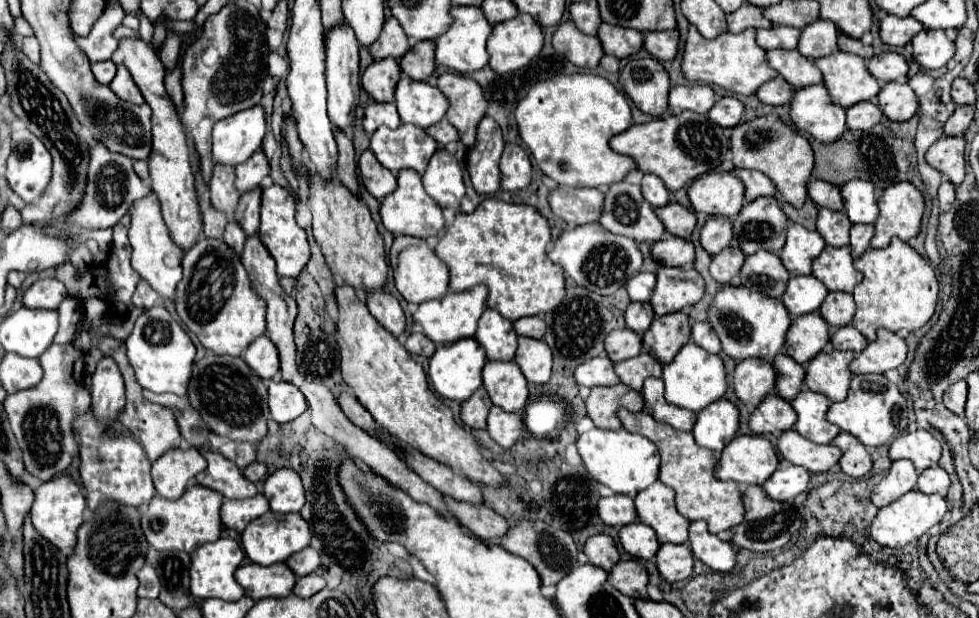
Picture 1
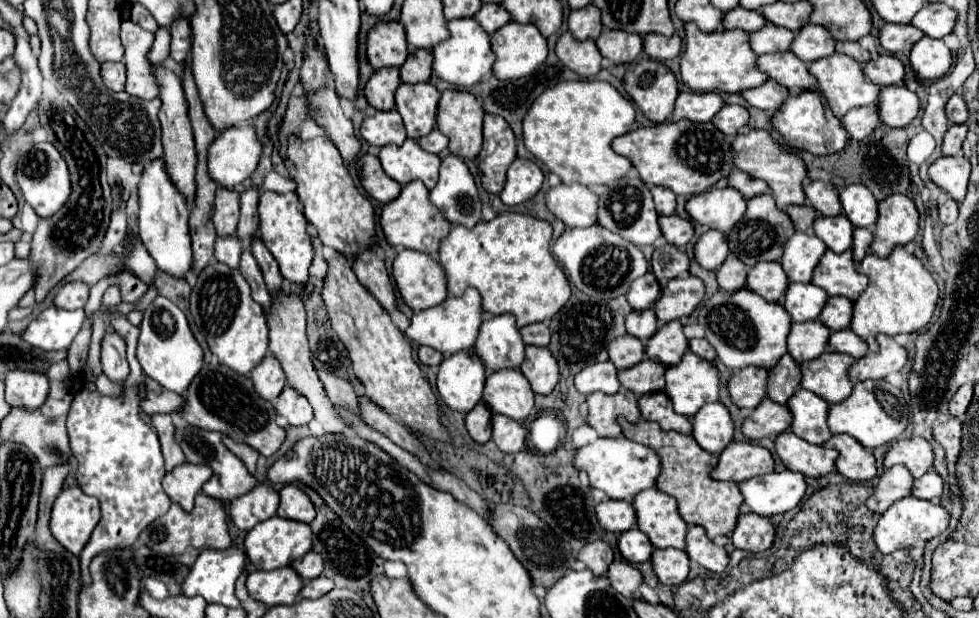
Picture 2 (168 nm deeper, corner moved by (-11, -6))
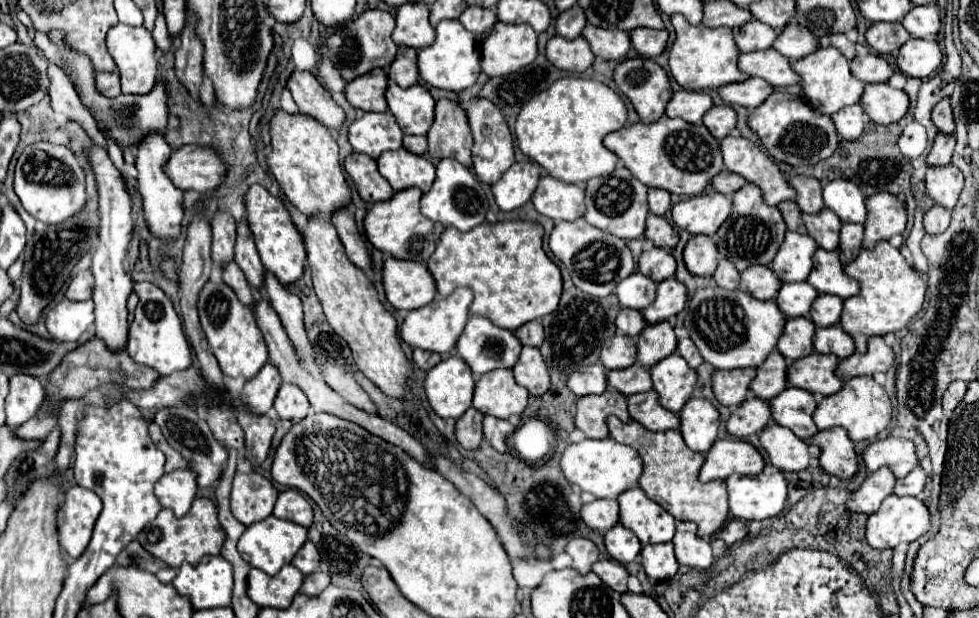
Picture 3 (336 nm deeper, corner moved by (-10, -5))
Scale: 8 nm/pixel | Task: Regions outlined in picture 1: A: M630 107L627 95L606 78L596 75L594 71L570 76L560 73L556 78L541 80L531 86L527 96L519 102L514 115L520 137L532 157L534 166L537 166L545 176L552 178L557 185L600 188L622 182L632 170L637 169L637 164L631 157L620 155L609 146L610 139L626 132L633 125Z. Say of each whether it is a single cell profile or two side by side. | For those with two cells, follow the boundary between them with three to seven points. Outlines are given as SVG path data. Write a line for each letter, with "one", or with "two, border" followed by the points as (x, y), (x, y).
A: one

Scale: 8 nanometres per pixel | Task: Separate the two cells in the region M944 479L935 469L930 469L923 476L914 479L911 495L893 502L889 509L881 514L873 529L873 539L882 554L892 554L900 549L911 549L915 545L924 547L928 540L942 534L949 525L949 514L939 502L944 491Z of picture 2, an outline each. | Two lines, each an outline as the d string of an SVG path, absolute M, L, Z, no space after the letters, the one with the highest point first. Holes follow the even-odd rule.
M930 469L923 476L914 479L911 496L921 500L939 502L944 491L944 481L935 469Z
M905 496L893 502L893 505L880 515L872 536L882 554L892 554L900 549L911 549L915 545L924 547L928 540L936 538L946 530L949 520L949 514L941 502Z

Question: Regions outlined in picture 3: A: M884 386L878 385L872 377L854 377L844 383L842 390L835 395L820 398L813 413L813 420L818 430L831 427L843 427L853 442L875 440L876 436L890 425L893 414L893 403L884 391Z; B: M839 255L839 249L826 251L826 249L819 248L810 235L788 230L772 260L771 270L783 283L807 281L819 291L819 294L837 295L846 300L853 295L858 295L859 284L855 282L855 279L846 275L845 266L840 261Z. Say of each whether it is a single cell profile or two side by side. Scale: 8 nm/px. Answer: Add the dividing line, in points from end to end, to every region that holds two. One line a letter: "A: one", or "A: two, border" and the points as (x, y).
A: one
B: two, border (819, 248), (812, 255), (812, 265), (807, 274), (807, 280)

